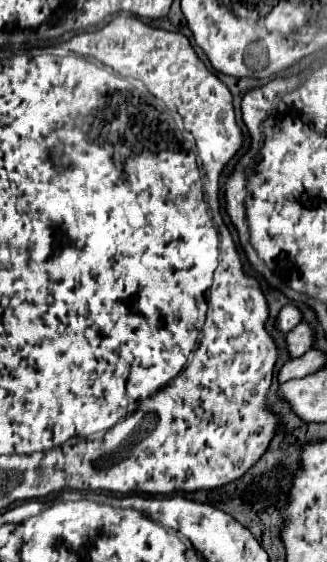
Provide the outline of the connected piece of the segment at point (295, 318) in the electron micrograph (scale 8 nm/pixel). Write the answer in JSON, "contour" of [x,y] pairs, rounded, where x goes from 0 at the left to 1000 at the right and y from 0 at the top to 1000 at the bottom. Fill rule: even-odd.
{"contour":[[[878,541],[878,544],[859,548],[841,580],[847,580],[859,591],[890,591],[890,584],[902,584],[902,580],[920,573],[920,566],[927,566],[927,555],[920,555],[908,544]]]}

